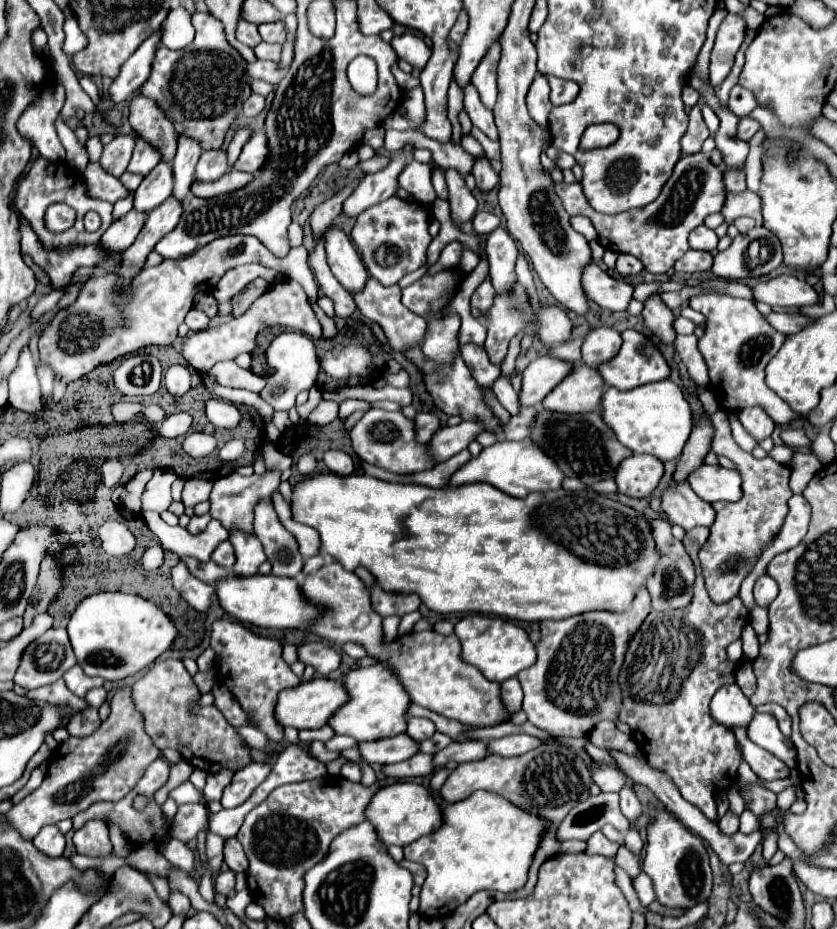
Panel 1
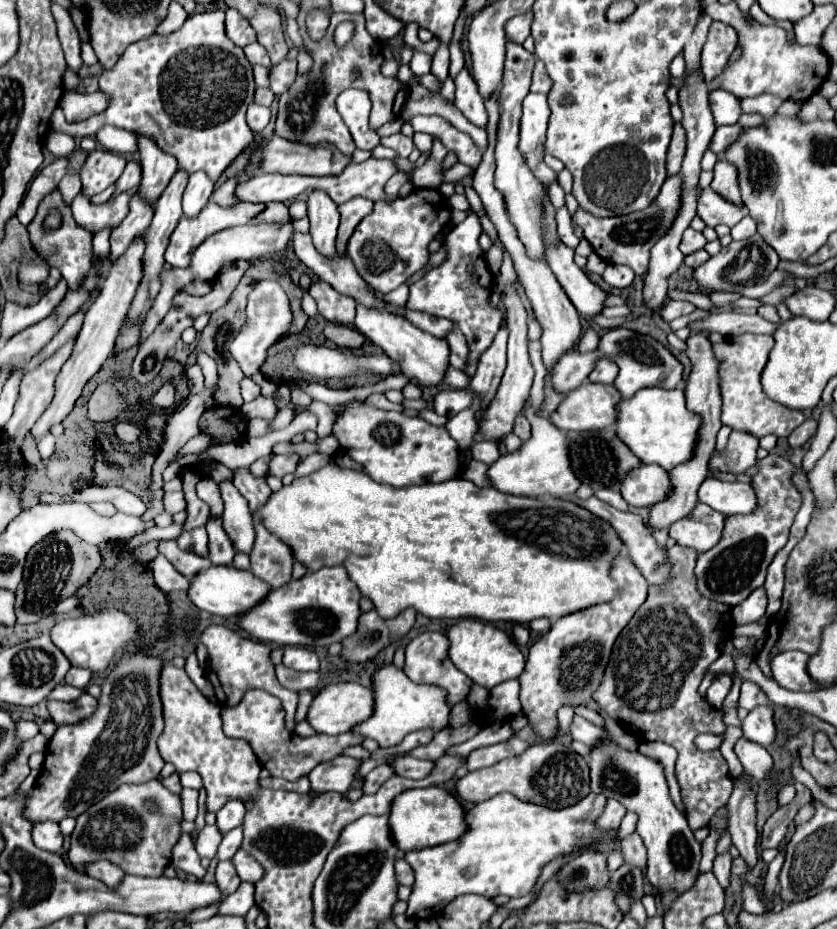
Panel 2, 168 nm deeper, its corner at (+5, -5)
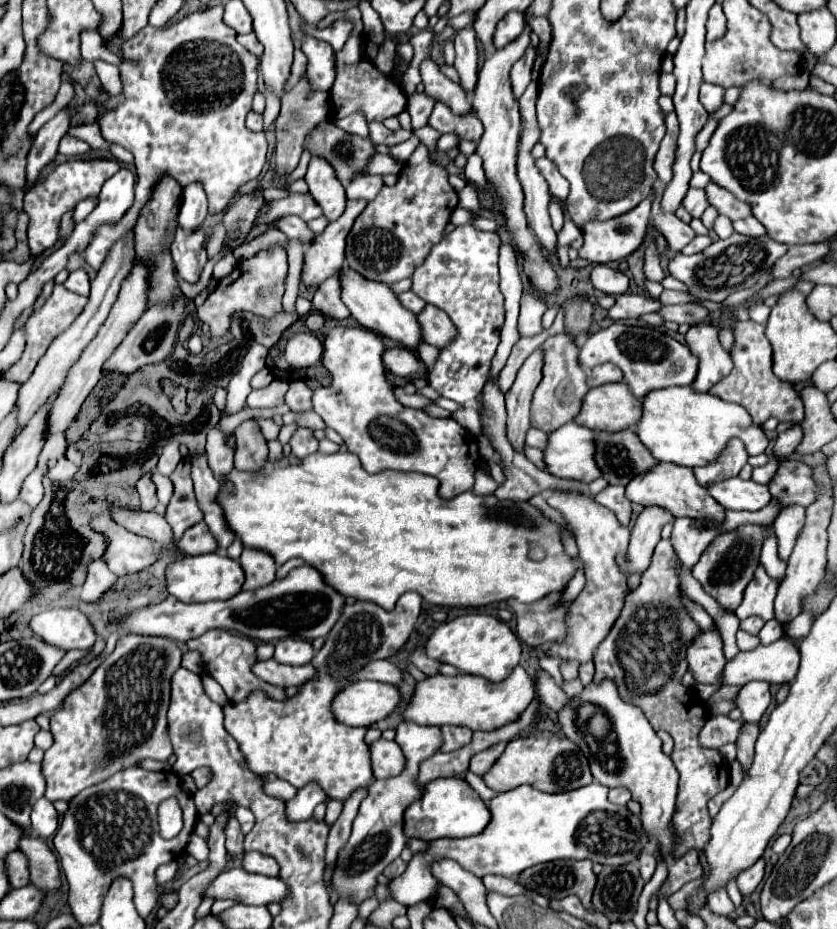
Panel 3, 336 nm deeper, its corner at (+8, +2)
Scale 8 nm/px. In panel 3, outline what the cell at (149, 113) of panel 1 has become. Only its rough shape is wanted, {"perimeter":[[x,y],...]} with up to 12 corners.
{"perimeter":[[159,177],[135,225],[135,251],[153,265],[149,305],[181,293],[169,243],[181,187]]}

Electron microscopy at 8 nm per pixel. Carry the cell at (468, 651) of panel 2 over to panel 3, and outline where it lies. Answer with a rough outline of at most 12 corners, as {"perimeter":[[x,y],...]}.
{"perimeter":[[491,615],[441,623],[427,655],[503,681],[521,643]]}

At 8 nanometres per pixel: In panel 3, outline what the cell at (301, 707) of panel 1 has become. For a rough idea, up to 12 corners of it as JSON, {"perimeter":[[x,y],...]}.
{"perimeter":[[355,681],[331,701],[337,721],[369,727],[397,707],[389,683]]}

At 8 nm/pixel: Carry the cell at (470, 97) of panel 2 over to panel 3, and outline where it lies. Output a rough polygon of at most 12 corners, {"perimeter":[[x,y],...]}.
{"perimeter":[[471,27],[455,35],[459,85],[471,95],[477,85],[477,39]]}

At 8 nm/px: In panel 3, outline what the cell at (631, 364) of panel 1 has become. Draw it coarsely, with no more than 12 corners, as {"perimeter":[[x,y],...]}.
{"perimeter":[[613,323],[579,349],[583,369],[607,361],[637,399],[691,385],[697,361],[653,327]]}

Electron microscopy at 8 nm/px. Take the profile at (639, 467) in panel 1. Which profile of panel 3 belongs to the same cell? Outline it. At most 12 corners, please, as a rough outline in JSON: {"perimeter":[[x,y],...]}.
{"perimeter":[[657,463],[627,483],[627,499],[719,525],[725,509],[693,471]]}

